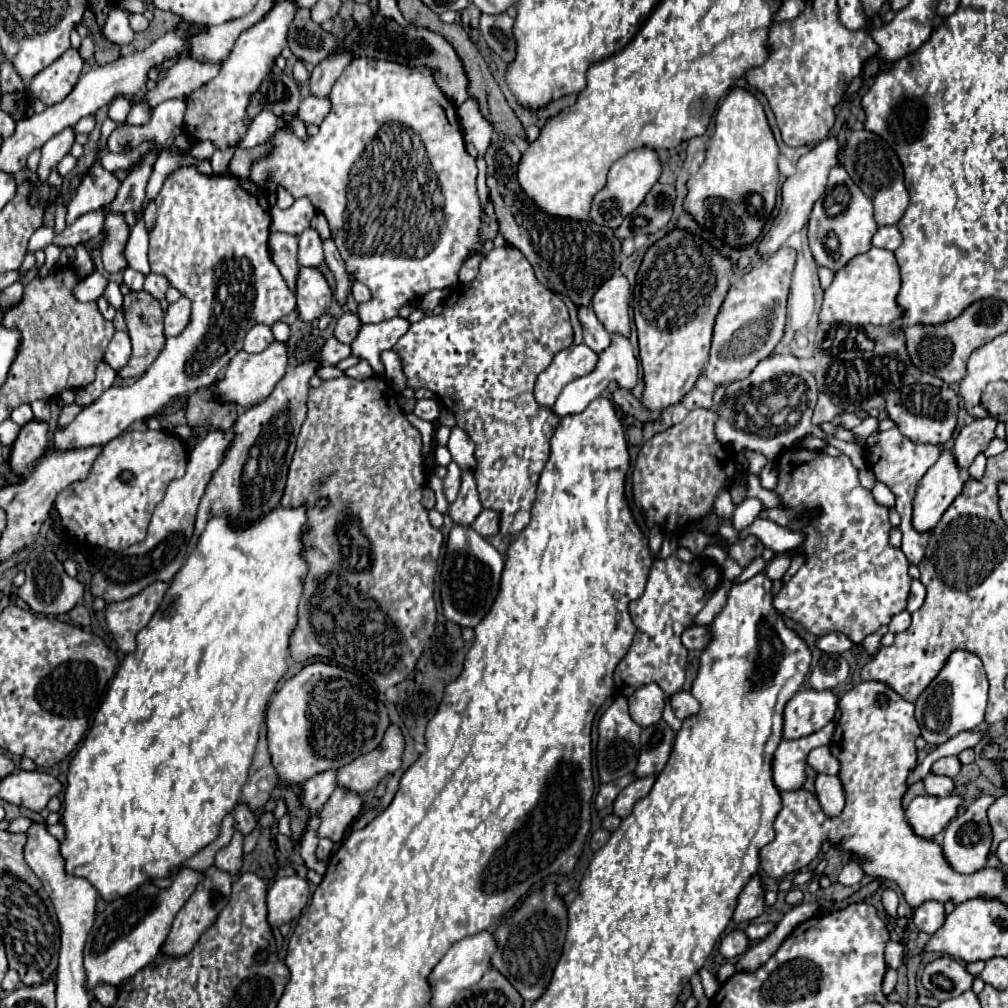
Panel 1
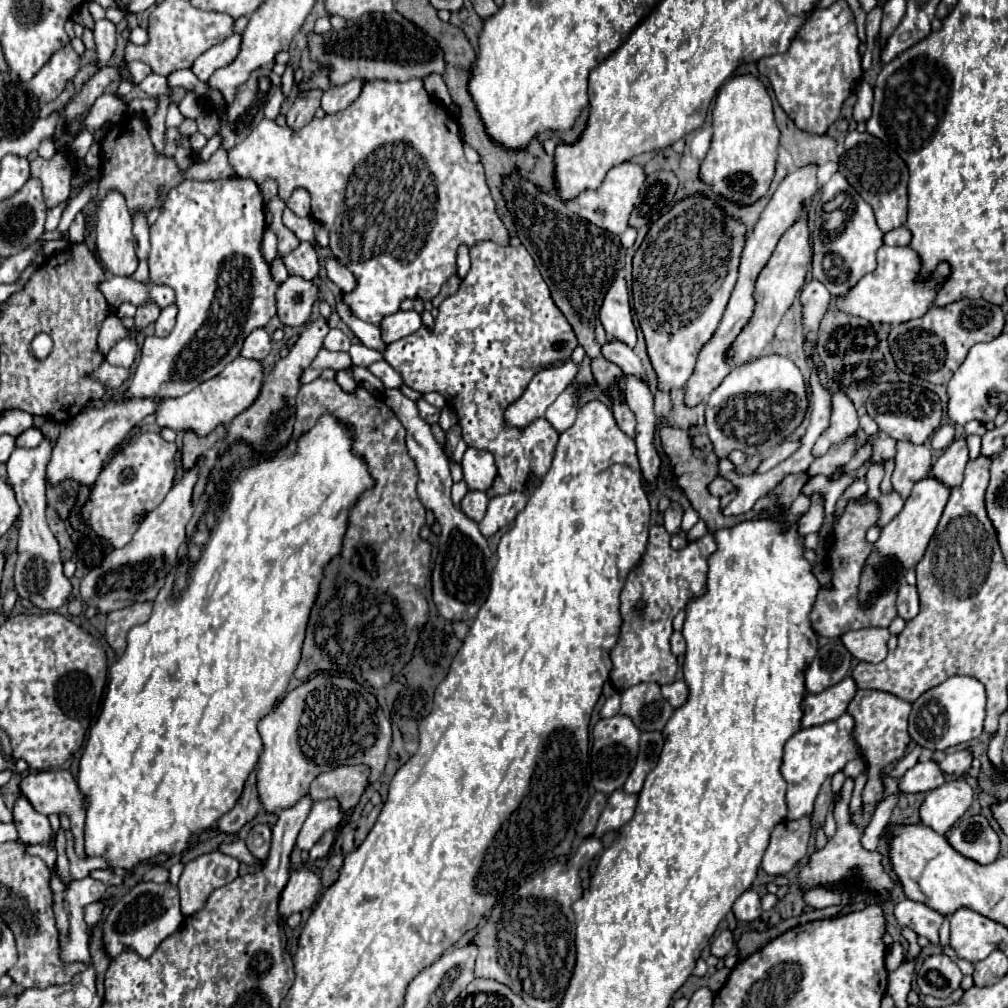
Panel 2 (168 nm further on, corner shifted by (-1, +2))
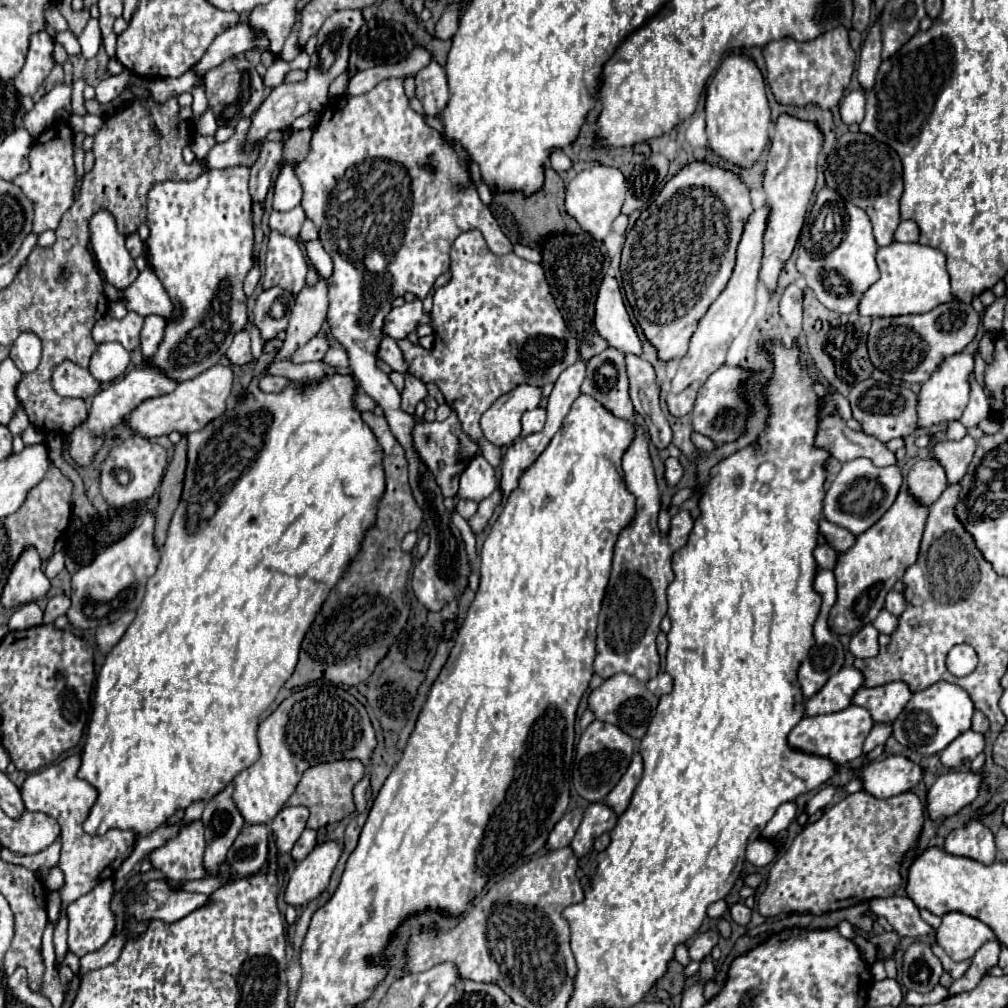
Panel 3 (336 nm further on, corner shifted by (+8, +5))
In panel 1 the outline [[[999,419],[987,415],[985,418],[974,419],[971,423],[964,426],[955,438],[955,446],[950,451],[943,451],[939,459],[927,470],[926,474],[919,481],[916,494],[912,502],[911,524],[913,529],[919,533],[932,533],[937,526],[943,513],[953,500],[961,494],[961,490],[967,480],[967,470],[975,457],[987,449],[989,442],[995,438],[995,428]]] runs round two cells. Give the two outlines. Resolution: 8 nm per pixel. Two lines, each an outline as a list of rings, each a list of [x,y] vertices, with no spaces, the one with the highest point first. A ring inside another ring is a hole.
[[[987,415],[985,418],[974,419],[964,426],[955,438],[955,446],[950,449],[955,465],[964,474],[975,457],[987,449],[989,442],[995,438],[995,428],[999,419]]]
[[[949,450],[943,451],[939,455],[939,459],[935,462],[935,465],[927,470],[917,486],[916,494],[912,502],[911,524],[913,525],[913,529],[919,533],[932,533],[933,528],[937,526],[945,510],[961,494],[966,480],[967,474],[964,474],[962,470],[957,468],[951,452]]]

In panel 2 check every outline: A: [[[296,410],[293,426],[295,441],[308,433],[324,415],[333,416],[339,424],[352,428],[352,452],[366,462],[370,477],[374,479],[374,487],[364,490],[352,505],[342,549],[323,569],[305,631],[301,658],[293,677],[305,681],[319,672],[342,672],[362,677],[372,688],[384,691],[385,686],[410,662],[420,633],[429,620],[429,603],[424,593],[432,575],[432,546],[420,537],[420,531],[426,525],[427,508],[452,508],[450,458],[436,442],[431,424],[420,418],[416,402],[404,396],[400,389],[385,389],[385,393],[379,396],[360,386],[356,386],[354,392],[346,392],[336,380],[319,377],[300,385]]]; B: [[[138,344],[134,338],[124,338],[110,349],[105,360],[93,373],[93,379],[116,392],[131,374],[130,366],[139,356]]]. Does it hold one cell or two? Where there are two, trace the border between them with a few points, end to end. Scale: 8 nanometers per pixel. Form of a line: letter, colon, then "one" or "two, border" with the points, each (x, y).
A: two, border (384, 394), (385, 403), (406, 431), (405, 446), (418, 473), (417, 496), (428, 507)
B: two, border (105, 358), (113, 365), (129, 367)

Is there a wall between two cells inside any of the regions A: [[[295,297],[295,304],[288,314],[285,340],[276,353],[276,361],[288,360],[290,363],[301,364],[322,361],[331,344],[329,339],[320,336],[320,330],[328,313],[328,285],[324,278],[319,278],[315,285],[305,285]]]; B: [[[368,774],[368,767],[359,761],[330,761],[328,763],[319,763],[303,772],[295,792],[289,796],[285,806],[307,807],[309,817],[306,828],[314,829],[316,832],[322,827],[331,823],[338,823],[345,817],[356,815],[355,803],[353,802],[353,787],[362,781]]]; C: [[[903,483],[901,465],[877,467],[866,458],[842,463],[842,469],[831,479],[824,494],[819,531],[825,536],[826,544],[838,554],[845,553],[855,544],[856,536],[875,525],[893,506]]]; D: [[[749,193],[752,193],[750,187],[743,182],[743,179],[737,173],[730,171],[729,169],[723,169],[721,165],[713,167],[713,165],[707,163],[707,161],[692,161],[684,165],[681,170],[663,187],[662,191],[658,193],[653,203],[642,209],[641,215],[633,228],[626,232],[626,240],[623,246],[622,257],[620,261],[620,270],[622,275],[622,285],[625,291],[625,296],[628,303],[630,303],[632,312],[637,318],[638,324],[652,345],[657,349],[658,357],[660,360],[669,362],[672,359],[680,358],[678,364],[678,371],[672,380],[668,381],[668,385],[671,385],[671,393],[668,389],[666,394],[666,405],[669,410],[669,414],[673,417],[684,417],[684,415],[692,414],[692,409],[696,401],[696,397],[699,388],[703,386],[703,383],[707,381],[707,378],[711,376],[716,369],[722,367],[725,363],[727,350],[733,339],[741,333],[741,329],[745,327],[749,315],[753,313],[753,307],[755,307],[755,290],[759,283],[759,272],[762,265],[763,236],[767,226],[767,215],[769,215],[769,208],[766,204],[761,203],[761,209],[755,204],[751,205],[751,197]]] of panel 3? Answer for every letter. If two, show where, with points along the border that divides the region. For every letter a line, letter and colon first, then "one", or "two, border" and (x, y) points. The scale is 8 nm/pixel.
A: two, border (319, 334), (317, 333), (303, 344), (288, 360)
B: one
C: two, border (823, 518), (843, 526), (855, 536)
D: two, border (756, 206), (743, 227), (732, 272), (698, 321), (682, 358)

